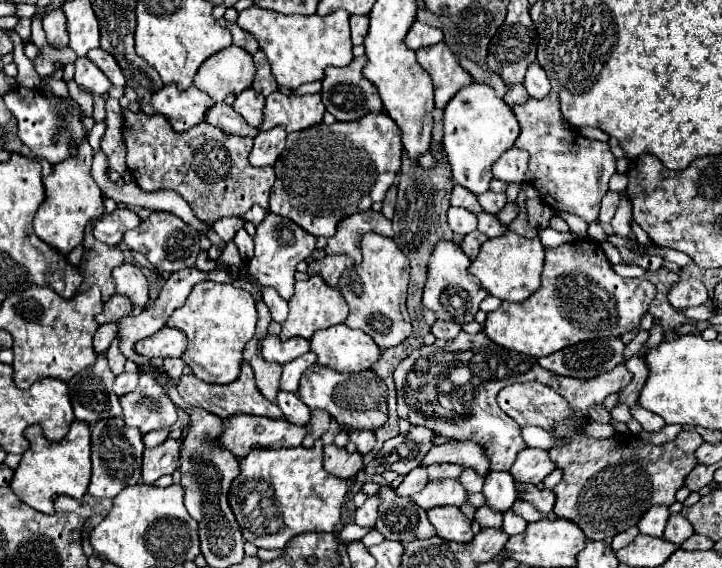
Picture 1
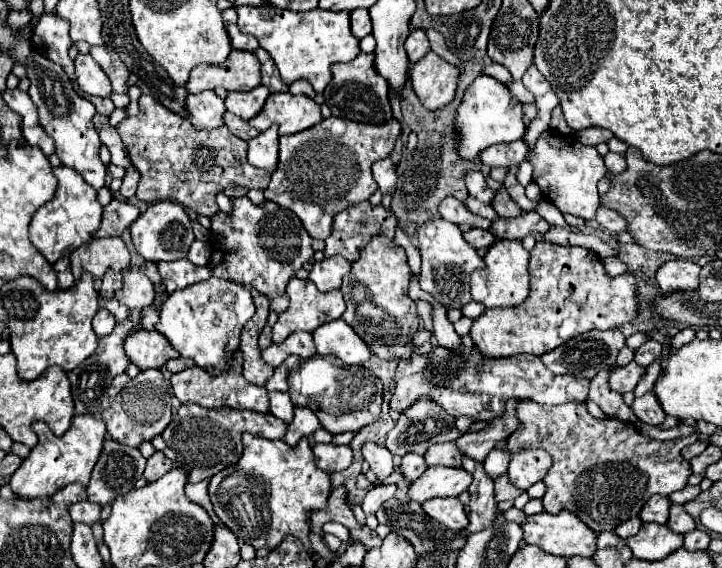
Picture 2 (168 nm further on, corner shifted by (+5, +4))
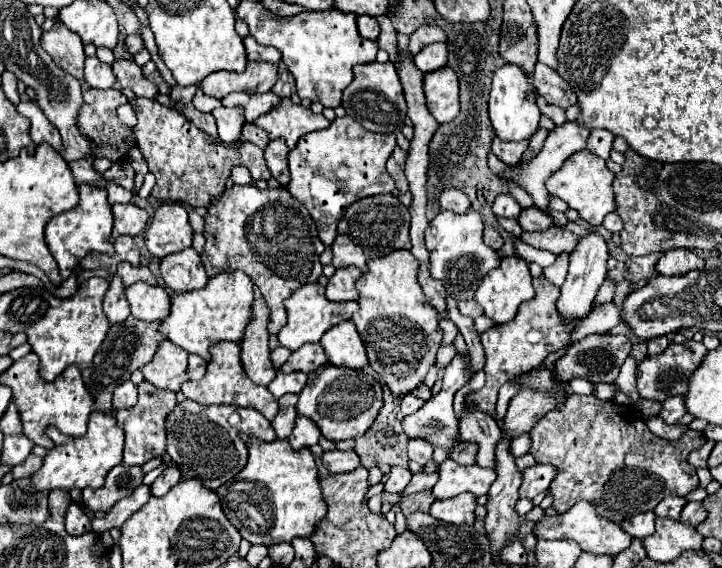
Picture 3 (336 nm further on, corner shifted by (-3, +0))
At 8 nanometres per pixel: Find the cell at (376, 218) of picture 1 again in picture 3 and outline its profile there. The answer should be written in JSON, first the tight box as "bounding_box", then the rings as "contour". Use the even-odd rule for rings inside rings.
{"bounding_box":[331,194,411,272],"contour":[[[379,194],[379,196],[367,196],[359,200],[357,204],[351,204],[345,210],[345,216],[339,220],[337,226],[337,238],[331,244],[333,250],[333,266],[345,268],[345,266],[357,266],[361,272],[367,270],[367,260],[375,256],[385,256],[397,248],[411,248],[409,242],[409,208],[399,202],[399,198],[391,194]]]}

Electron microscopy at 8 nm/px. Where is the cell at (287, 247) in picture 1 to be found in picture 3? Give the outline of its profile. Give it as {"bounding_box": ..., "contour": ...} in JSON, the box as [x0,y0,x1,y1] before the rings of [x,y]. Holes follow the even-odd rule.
{"bounding_box":[201,184,325,334],"contour":[[[235,184],[209,206],[205,218],[205,252],[201,260],[209,278],[219,272],[243,270],[271,308],[269,332],[279,334],[287,324],[283,300],[303,284],[317,282],[321,274],[319,256],[323,250],[325,246],[317,236],[313,218],[285,188],[257,190],[255,184]]]}

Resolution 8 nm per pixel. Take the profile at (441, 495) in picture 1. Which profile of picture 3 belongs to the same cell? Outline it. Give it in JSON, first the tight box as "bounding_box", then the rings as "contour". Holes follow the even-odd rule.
{"bounding_box":[431,460,495,498],"contour":[[[445,460],[439,466],[439,480],[431,488],[435,498],[453,498],[461,492],[471,492],[475,496],[487,494],[495,482],[495,470],[473,466],[459,466],[453,460]]]}

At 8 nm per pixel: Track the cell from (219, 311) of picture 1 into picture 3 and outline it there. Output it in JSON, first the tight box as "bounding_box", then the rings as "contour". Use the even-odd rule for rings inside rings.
{"bounding_box":[159,272,253,360],"contour":[[[221,272],[209,278],[207,286],[201,290],[191,290],[185,294],[175,294],[171,300],[171,312],[159,324],[163,332],[175,346],[189,354],[197,354],[203,360],[211,360],[209,348],[219,342],[241,342],[243,332],[253,316],[253,284],[245,272]]]}

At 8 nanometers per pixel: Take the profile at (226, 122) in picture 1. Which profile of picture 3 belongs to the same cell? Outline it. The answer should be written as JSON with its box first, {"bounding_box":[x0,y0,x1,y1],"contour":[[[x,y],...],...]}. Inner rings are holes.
{"bounding_box":[243,122,269,148],"contour":[[[247,122],[247,124],[243,126],[243,140],[251,142],[251,144],[255,144],[255,146],[259,146],[259,148],[265,148],[267,142],[269,142],[269,136],[267,136],[261,128],[257,128],[257,126],[253,126],[253,124]]]}

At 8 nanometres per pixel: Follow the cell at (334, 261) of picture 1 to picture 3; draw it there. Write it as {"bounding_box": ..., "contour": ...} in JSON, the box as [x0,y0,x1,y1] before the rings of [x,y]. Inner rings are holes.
{"bounding_box":[327,266,361,302],"contour":[[[347,266],[341,270],[335,270],[335,274],[327,282],[327,298],[333,302],[347,302],[357,300],[355,280],[361,276],[361,270],[355,266]]]}

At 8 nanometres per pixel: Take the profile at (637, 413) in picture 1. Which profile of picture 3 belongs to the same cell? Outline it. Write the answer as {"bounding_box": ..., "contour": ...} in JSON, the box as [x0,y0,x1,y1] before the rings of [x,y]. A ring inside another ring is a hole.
{"bounding_box":[659,396,687,424],"contour":[[[669,396],[667,400],[663,400],[659,416],[665,420],[665,424],[675,424],[685,412],[687,410],[685,410],[683,396]]]}

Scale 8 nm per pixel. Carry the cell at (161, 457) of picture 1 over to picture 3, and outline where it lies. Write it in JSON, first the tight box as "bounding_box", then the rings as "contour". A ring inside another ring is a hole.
{"bounding_box":[151,466,181,496],"contour":[[[169,466],[169,468],[165,468],[163,474],[151,484],[151,494],[153,494],[153,496],[163,496],[163,494],[167,494],[179,480],[181,480],[179,468]]]}

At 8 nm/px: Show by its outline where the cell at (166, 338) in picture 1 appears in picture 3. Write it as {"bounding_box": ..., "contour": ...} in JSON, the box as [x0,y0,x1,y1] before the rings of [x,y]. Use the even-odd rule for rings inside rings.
{"bounding_box":[141,340,187,392],"contour":[[[163,340],[149,364],[141,368],[147,382],[157,388],[179,392],[181,384],[187,380],[187,352],[169,340]]]}

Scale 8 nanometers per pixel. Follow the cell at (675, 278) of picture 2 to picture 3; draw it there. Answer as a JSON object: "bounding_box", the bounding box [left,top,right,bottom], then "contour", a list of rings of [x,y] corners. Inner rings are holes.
{"bounding_box":[657,250,703,276],"contour":[[[669,250],[657,262],[657,272],[661,276],[683,276],[683,272],[691,272],[695,268],[703,268],[703,260],[691,250]]]}

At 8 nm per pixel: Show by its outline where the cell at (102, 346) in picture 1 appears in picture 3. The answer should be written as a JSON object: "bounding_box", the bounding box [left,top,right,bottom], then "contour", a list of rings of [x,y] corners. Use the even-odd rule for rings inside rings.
{"bounding_box":[103,276,129,324],"contour":[[[113,276],[113,280],[111,280],[111,286],[109,286],[109,290],[105,294],[105,302],[103,302],[103,312],[111,324],[121,324],[129,316],[129,304],[125,300],[123,282],[119,276]]]}

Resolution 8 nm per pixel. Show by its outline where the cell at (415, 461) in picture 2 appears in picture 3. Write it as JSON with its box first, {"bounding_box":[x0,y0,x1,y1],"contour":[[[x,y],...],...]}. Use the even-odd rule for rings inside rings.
{"bounding_box":[409,440,433,466],"contour":[[[409,440],[409,460],[425,466],[431,460],[433,446],[427,440]]]}

